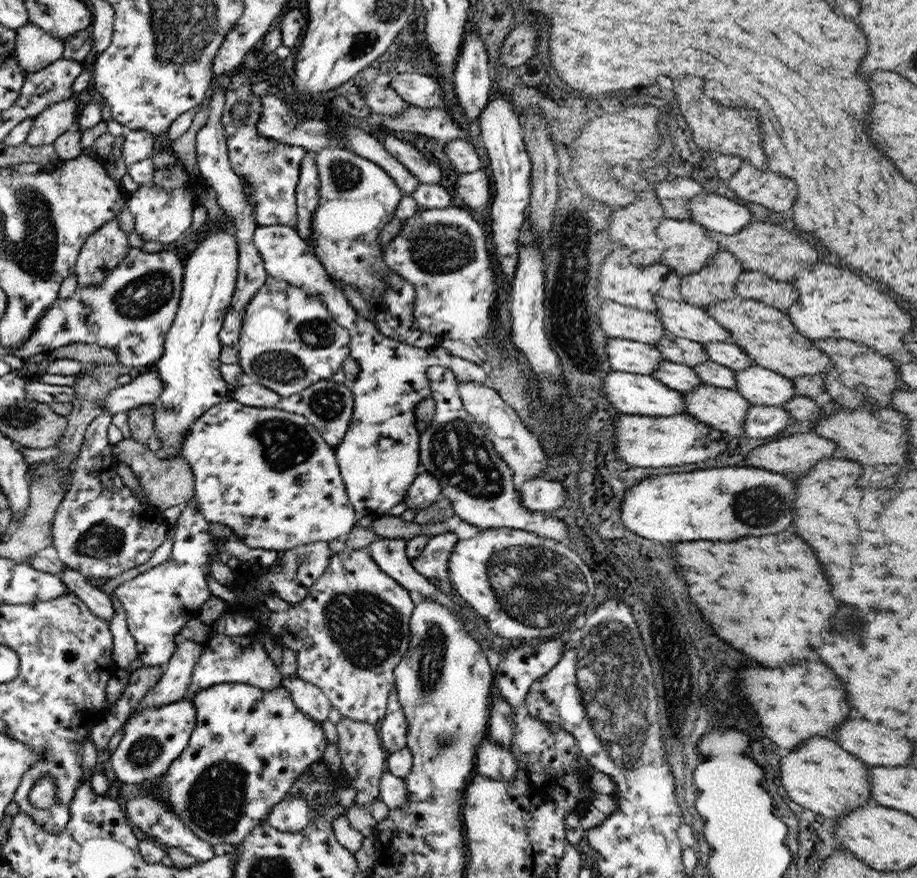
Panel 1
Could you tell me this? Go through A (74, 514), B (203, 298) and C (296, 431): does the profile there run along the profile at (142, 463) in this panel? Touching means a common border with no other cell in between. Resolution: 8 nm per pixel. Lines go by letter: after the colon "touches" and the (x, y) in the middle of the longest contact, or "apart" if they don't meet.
A: touches (114, 454)
B: touches (165, 458)
C: touches (191, 471)

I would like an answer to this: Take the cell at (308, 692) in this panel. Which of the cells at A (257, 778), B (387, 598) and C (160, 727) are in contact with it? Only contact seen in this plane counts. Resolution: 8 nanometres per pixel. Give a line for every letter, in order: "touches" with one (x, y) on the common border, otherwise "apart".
A: touches (297, 706)
B: touches (317, 688)
C: apart

